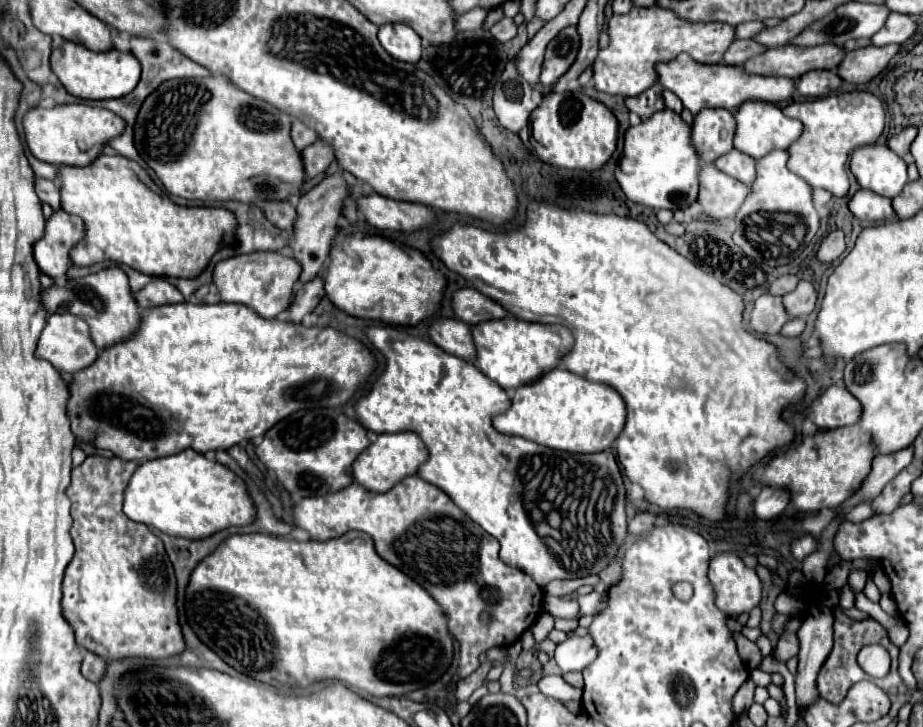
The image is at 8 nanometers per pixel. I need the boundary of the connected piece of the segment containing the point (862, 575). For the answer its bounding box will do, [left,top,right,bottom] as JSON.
[848,570,866,594]

